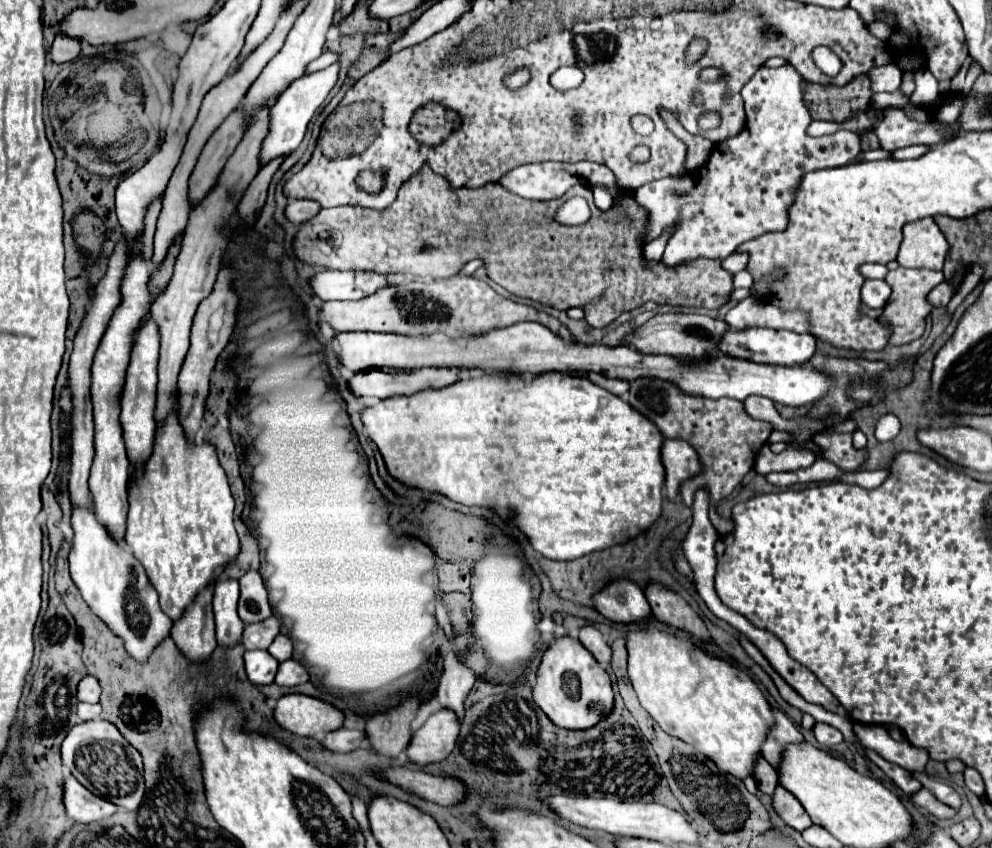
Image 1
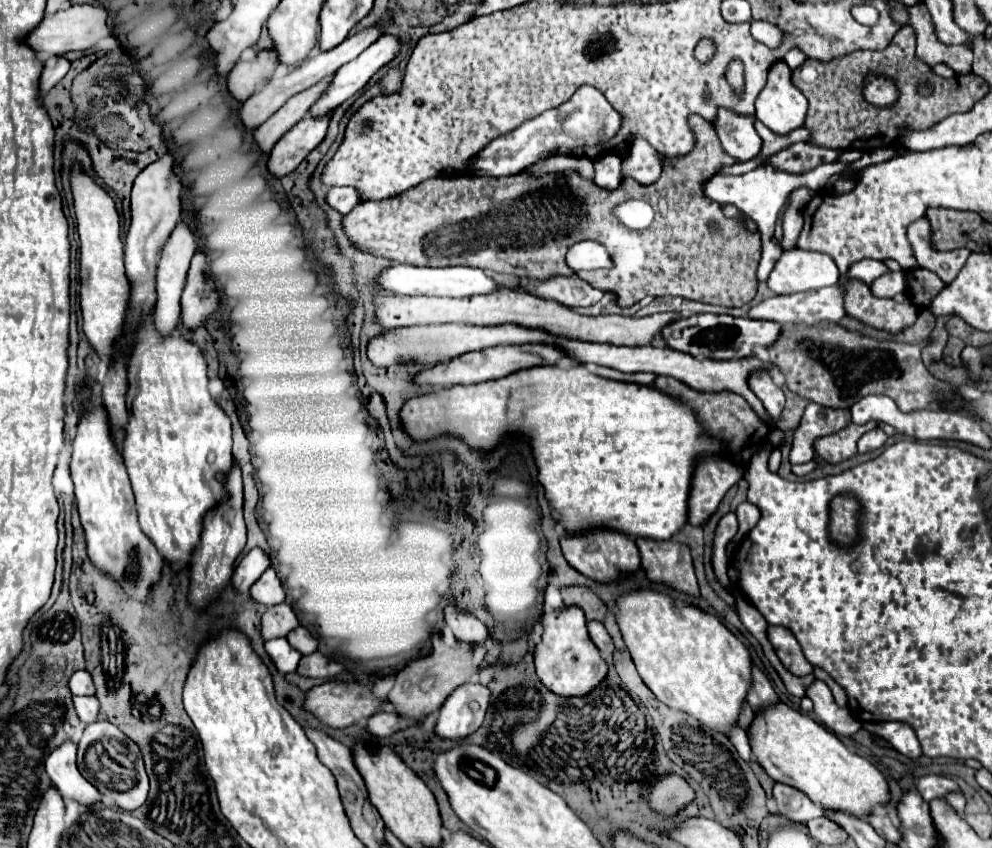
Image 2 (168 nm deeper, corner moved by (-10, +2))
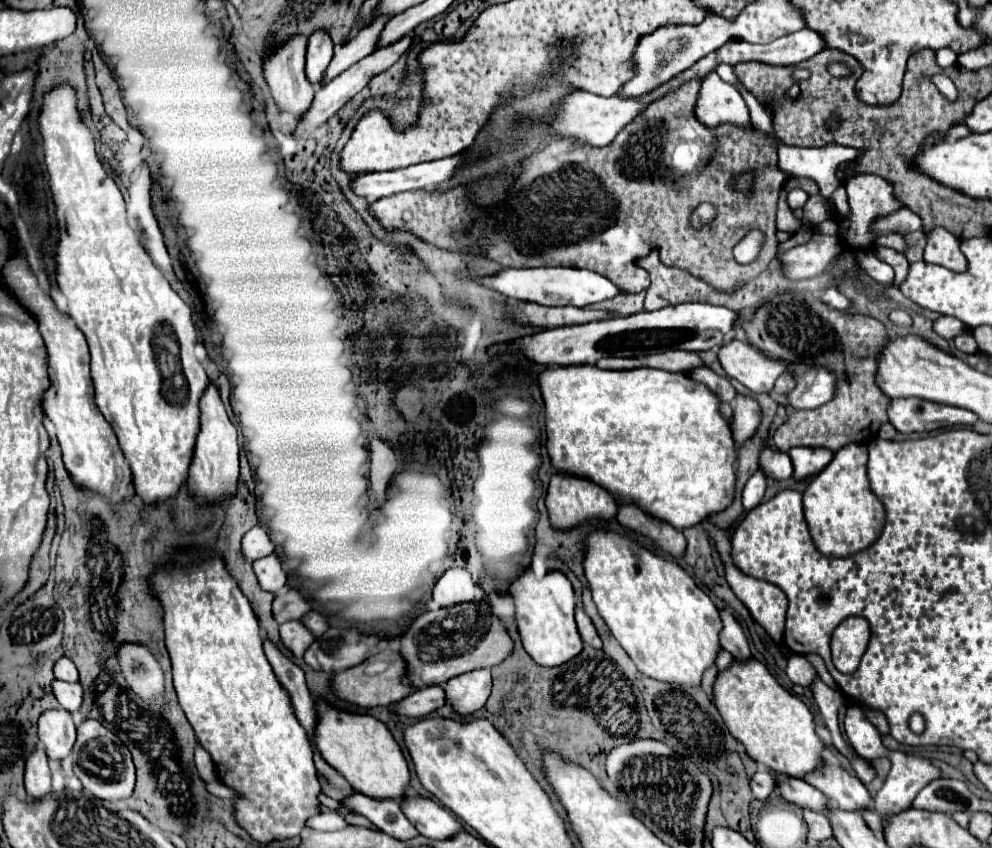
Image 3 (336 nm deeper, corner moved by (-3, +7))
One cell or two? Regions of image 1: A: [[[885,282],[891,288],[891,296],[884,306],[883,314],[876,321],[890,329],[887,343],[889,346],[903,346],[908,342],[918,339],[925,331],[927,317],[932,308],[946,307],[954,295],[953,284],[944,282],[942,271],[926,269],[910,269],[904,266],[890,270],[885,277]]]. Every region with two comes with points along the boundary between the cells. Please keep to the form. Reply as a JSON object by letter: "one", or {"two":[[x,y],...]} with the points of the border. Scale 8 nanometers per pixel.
{"A":{"two":[[943,282],[937,284],[925,297],[934,307]]}}

